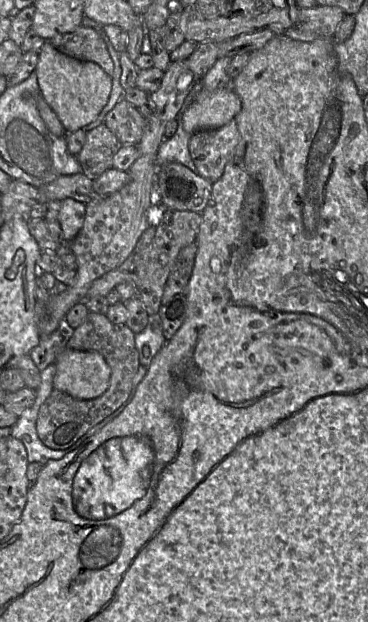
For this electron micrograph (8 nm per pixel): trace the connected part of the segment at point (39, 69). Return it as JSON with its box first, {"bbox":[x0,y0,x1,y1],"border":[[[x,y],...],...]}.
{"bbox":[35,42,112,133],"border":[[[46,42],[40,49],[35,72],[43,98],[56,113],[67,133],[93,122],[109,101],[112,77],[98,64],[69,57],[50,42]]]}

